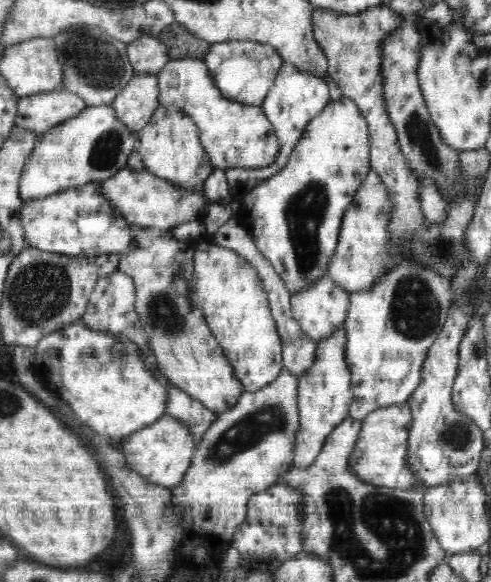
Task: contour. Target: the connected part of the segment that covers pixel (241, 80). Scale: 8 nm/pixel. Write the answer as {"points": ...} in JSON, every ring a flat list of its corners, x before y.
{"points":[[251,39,213,43,203,59,223,97,243,105,257,106,265,100,281,66,285,63,275,51,275,47]]}

